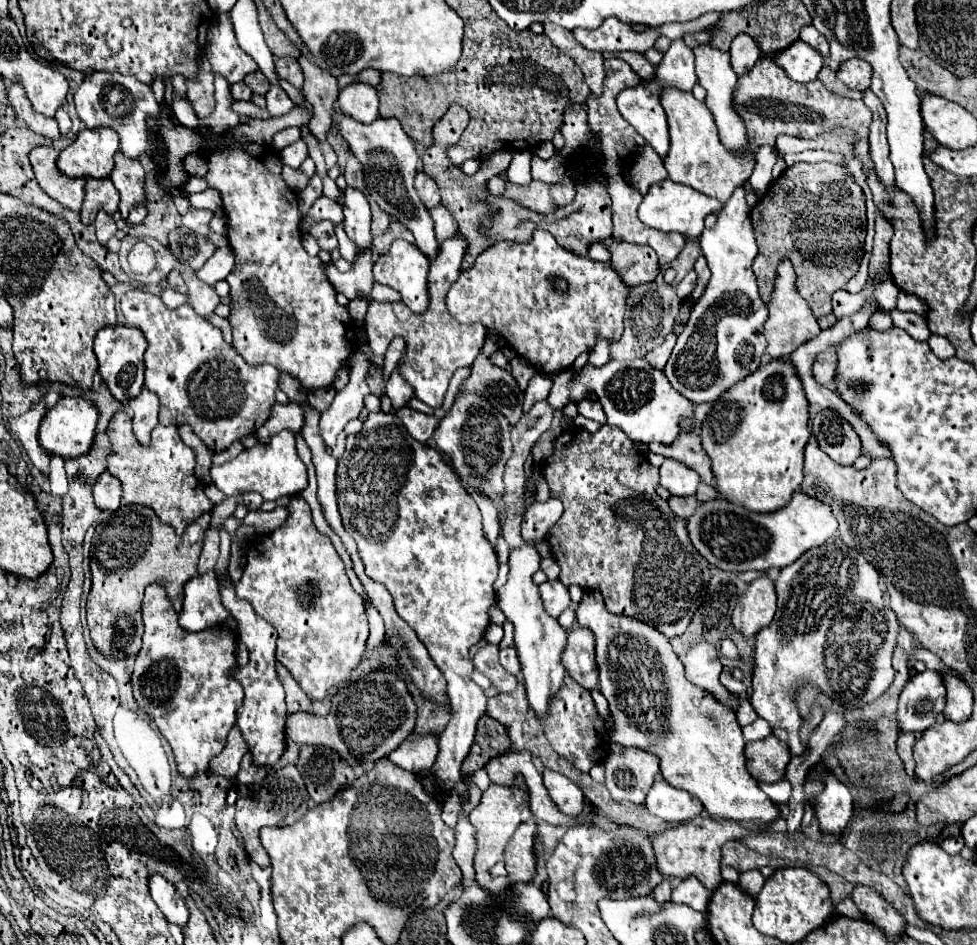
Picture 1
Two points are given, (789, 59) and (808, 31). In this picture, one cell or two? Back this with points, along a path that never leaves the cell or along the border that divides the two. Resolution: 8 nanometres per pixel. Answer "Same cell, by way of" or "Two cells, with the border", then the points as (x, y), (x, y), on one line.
Two cells, with the border (800, 39), (803, 42), (806, 42), (807, 44), (813, 46), (813, 48), (819, 50), (819, 52), (822, 53), (822, 55), (825, 58), (827, 58)

